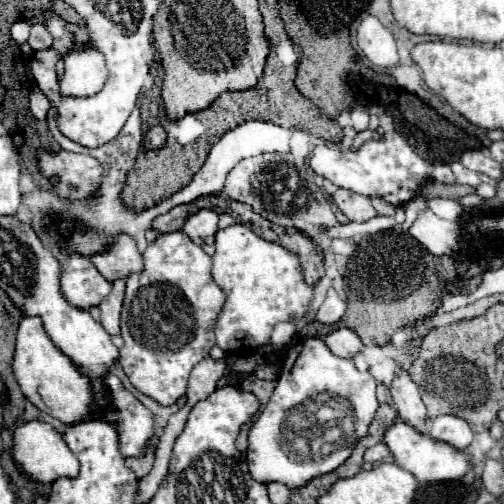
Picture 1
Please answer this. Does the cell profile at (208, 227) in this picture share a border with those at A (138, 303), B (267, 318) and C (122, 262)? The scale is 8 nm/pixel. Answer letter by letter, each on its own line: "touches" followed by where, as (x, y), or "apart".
A: touches (191, 239)
B: touches (214, 236)
C: apart

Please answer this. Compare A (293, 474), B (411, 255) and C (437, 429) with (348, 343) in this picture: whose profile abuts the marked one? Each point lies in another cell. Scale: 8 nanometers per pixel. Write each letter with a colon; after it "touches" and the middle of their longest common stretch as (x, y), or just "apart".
A: touches (334, 353)
B: touches (356, 335)
C: apart

